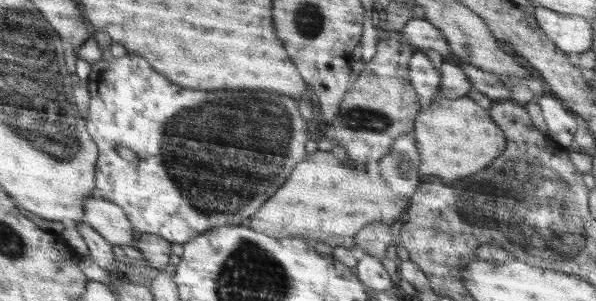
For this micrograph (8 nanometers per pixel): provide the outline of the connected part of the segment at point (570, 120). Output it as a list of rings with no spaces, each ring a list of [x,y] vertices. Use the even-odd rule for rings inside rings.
[[[542,96],[537,103],[542,109],[549,136],[565,148],[569,147],[579,127],[574,112],[564,109],[561,99],[555,96]]]

